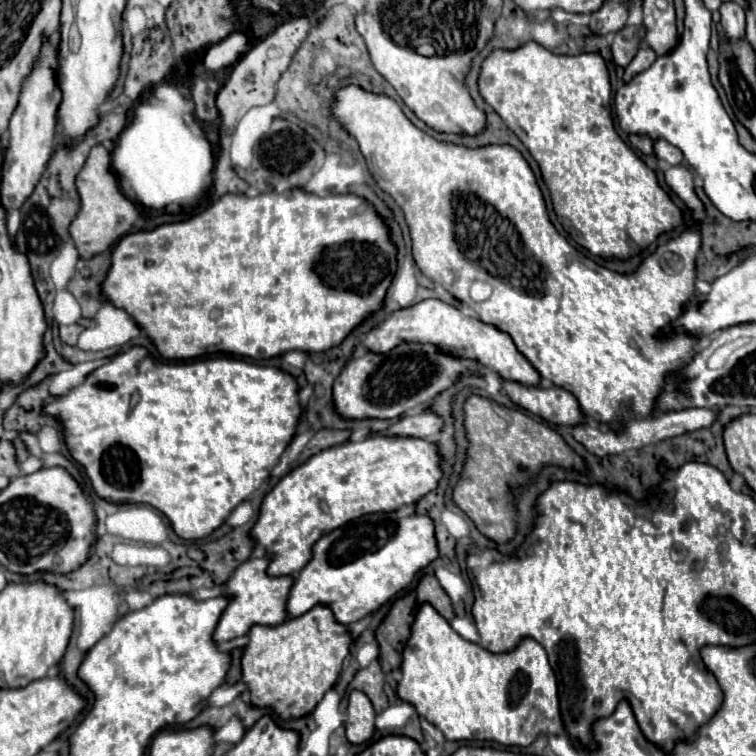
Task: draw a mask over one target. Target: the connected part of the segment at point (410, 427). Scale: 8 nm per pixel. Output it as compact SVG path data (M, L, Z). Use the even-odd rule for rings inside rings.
M422 412L410 418L400 418L394 422L386 436L408 436L408 438L422 438L422 440L434 440L442 430L442 420L434 416L432 412Z

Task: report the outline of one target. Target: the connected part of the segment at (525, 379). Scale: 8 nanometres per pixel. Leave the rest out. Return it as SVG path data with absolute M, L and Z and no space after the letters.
M428 298L408 308L400 308L392 312L390 316L384 318L384 322L370 328L368 334L364 334L360 344L370 352L382 354L404 342L420 342L420 344L428 342L428 344L438 346L448 356L478 362L480 366L492 370L502 380L518 382L524 386L540 386L540 372L526 360L526 356L520 354L520 350L516 348L508 332L492 324L486 324L478 318L464 316L456 306L436 300L436 298Z

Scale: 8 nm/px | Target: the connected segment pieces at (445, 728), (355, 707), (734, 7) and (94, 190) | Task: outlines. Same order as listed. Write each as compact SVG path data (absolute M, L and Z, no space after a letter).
M428 602L422 604L414 616L414 622L410 626L410 638L402 650L402 664L400 664L400 672L402 672L402 680L398 682L398 696L410 704L414 704L414 708L418 710L418 714L422 718L426 718L430 724L434 724L436 728L442 730L446 740L494 740L500 742L504 746L528 746L532 744L532 738L536 738L538 734L564 734L564 722L562 722L562 712L560 712L560 700L558 700L558 682L554 676L554 670L548 664L548 656L546 650L532 638L524 638L520 640L520 644L510 650L510 652L502 652L502 654L492 654L488 650L484 650L480 644L468 642L462 636L458 636L452 626L448 624L448 620L444 616L440 616Z
M352 690L348 698L348 710L346 710L346 738L352 744L368 742L374 734L374 720L376 712L372 708L372 702L368 696L360 690Z
M726 2L726 4L722 4L720 14L722 14L720 24L722 24L724 38L728 38L732 42L742 40L744 38L744 28L746 28L744 10L736 2Z
M96 144L90 150L82 170L76 176L76 188L80 194L80 210L70 224L70 236L72 236L80 256L90 258L90 256L96 256L98 252L104 252L118 238L128 234L132 224L138 218L138 210L132 202L128 202L118 192L116 178L110 172L110 152L102 144Z

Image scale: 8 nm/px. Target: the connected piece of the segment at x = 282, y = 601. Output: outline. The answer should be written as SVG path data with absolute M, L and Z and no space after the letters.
M258 558L258 560L248 560L242 562L234 574L226 580L224 584L224 596L230 600L226 610L220 616L220 622L214 630L214 642L222 644L226 640L244 636L254 624L262 624L262 626L278 626L282 624L288 614L286 614L286 596L290 592L292 586L292 578L290 576L280 576L280 578L270 578L266 574L268 568L268 558Z

